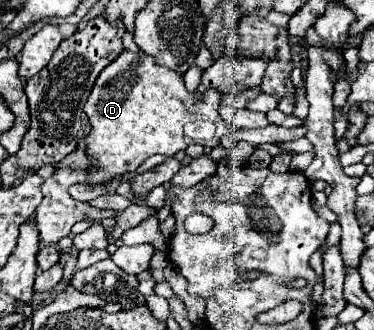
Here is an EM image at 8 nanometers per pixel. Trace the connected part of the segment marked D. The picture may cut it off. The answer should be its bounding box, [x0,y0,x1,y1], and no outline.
[84,49,230,185]

